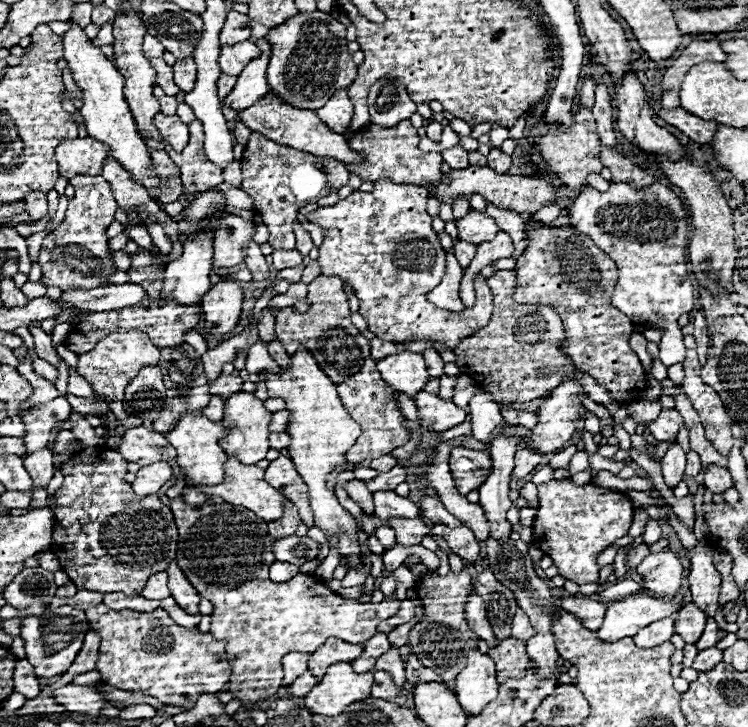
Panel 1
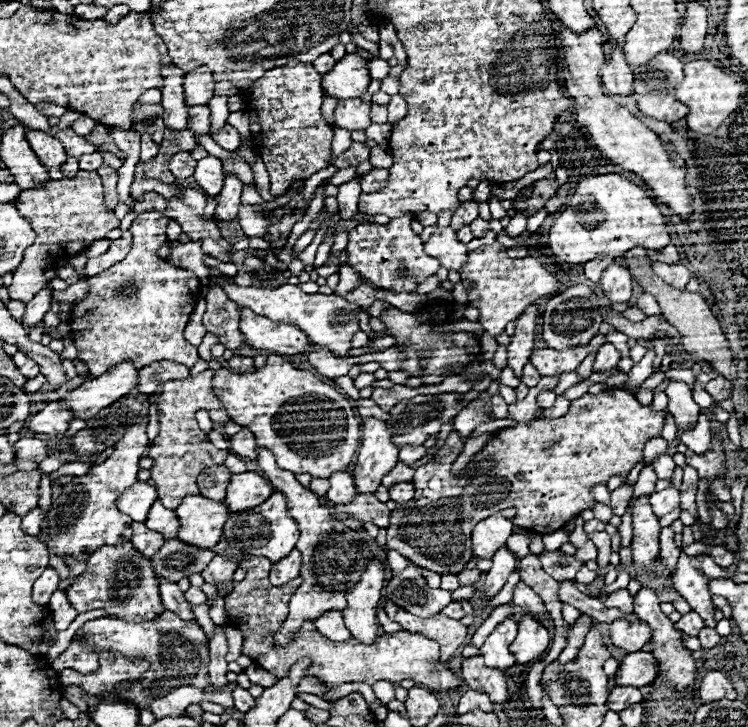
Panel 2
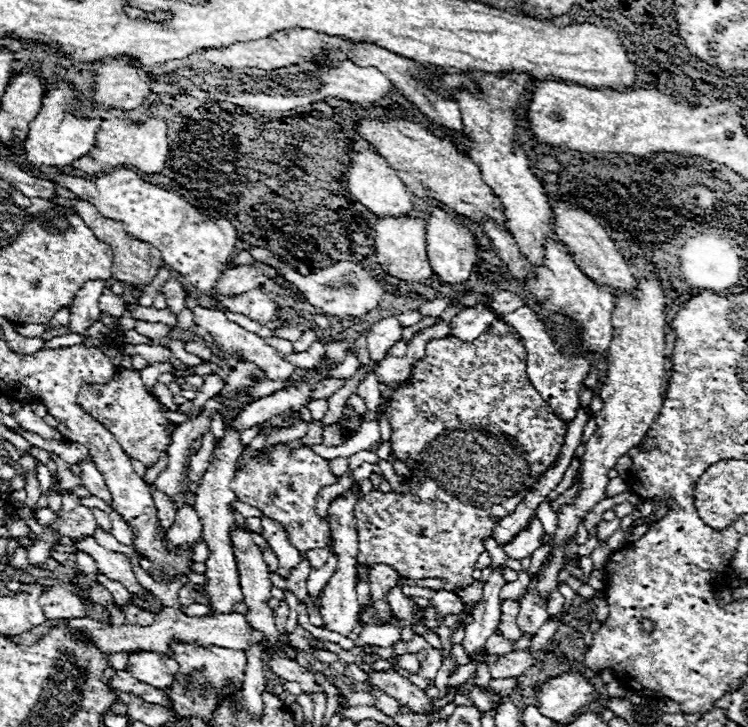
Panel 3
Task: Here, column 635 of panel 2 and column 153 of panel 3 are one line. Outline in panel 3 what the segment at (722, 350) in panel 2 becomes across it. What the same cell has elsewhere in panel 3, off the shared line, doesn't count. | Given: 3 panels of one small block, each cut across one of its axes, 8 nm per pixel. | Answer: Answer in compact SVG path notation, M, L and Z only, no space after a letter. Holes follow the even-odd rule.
M74 198L72 204L74 204L76 214L82 216L82 220L86 220L86 224L96 232L96 236L112 246L112 252L114 252L112 278L122 280L122 282L126 282L126 284L150 284L152 278L156 276L158 268L162 266L162 256L160 256L160 252L158 252L156 248L152 248L150 244L144 244L144 242L136 240L134 236L126 234L122 222L118 222L118 220L110 220L110 218L104 218L104 216L102 216L102 214L90 204L90 202Z

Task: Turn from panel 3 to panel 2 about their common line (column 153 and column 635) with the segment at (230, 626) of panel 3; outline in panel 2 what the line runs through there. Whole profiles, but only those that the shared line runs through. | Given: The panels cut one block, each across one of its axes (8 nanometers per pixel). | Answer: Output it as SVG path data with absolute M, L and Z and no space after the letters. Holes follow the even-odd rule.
M616 620L610 624L610 638L618 648L626 652L638 652L644 648L646 642L650 642L652 630L646 622L632 624L628 620Z

